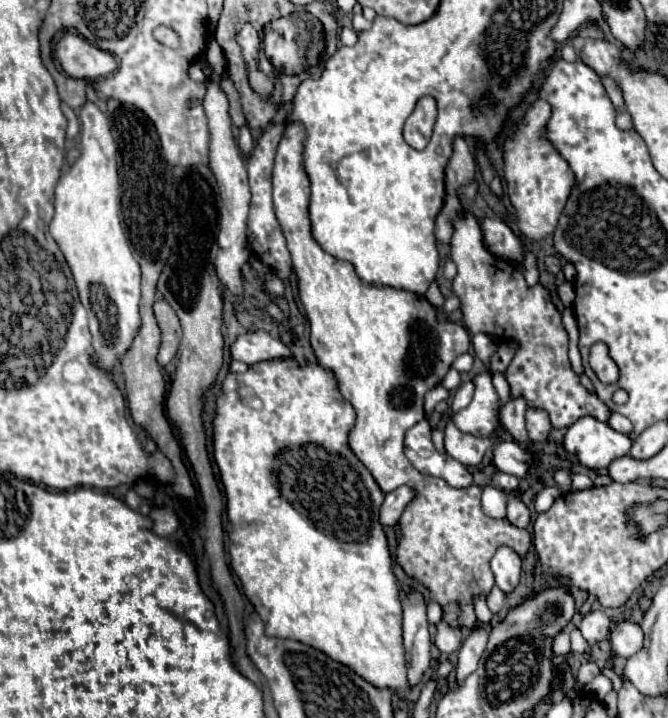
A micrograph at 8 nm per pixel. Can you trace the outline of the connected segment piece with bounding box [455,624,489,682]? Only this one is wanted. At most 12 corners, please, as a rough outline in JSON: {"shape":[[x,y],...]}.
{"shape":[[477,624],[459,650],[457,682],[477,668],[487,630]]}

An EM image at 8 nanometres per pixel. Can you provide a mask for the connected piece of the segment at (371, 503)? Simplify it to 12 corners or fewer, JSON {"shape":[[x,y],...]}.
{"shape":[[319,364],[227,374],[229,556],[265,634],[407,694],[385,494]]}

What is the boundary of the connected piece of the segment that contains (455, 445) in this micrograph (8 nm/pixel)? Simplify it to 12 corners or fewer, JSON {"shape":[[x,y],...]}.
{"shape":[[445,424],[445,450],[463,466],[477,466],[497,442],[473,438]]}

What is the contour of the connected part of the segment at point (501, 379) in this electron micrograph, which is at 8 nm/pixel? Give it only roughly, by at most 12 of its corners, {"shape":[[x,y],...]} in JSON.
{"shape":[[493,373],[492,382],[499,394],[499,406],[509,398],[504,373]]}

